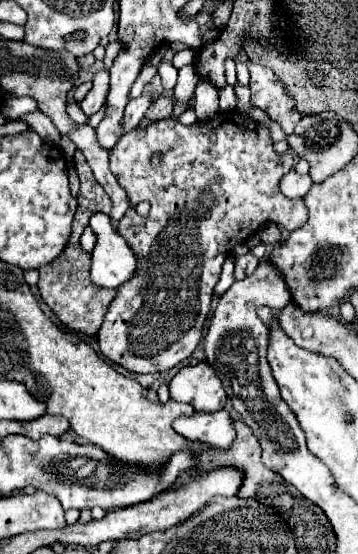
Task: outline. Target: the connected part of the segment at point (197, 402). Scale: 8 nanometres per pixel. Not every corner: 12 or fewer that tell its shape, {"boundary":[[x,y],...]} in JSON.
{"boundary":[[207,362],[183,366],[171,378],[175,402],[217,412],[227,402]]}

